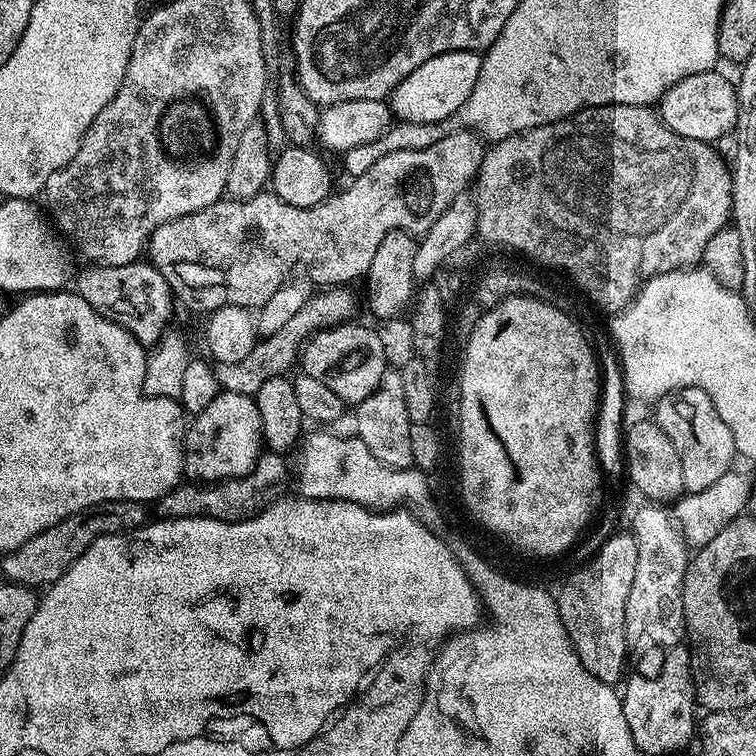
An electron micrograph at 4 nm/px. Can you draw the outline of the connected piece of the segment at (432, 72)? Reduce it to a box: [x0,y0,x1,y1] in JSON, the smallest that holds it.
[391,52,481,126]

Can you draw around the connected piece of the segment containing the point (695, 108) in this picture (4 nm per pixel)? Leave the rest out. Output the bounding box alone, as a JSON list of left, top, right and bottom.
[658,70,738,142]

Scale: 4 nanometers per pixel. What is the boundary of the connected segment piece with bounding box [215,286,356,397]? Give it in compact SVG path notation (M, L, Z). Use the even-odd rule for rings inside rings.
M332 286L327 290L317 291L308 299L306 306L302 306L302 310L298 310L298 314L294 314L294 318L290 318L286 326L282 326L282 330L278 330L272 336L263 337L254 346L254 350L250 350L250 354L242 358L242 362L216 364L216 377L221 389L225 392L255 397L256 392L262 390L262 385L270 382L270 378L288 376L295 364L297 367L302 356L302 349L309 338L315 337L325 328L347 324L355 317L352 315L356 312L356 296L348 291L352 290L344 286Z

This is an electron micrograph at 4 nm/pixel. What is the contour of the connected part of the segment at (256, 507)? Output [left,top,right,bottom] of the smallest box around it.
[155,451,290,524]

